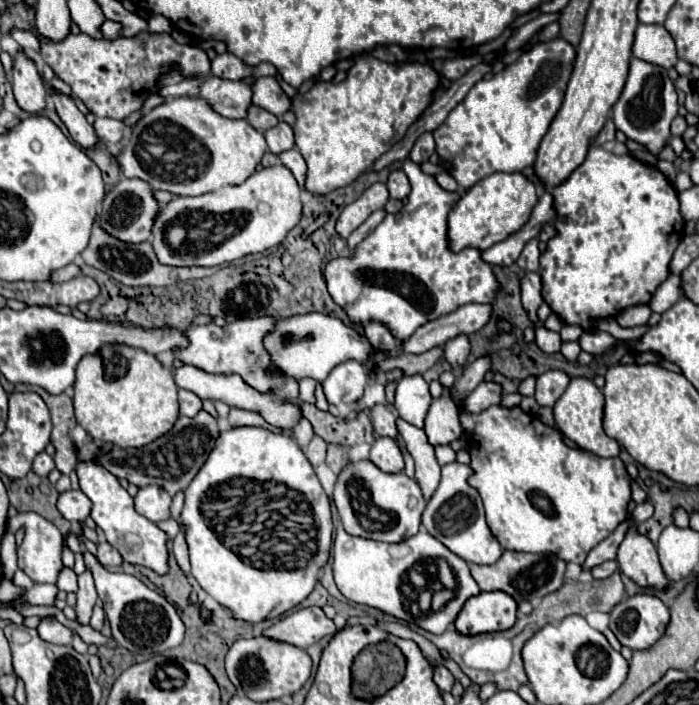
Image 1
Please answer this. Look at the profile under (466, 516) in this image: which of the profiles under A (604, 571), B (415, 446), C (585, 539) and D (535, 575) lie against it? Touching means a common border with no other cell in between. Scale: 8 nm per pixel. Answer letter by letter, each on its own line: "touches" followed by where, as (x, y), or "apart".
A: apart
B: touches (437, 485)
C: touches (483, 508)
D: touches (487, 564)

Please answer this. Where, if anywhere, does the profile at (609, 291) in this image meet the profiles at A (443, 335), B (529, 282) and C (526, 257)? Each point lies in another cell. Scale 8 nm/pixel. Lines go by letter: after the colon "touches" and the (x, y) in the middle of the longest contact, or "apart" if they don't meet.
A: apart
B: touches (541, 286)
C: touches (539, 262)

